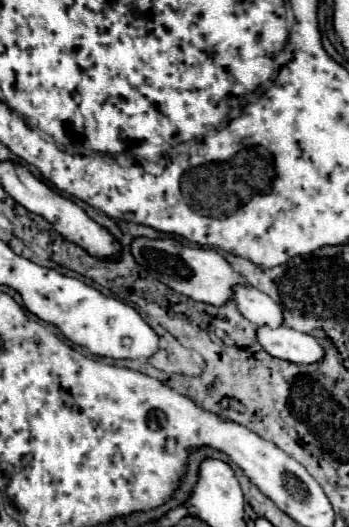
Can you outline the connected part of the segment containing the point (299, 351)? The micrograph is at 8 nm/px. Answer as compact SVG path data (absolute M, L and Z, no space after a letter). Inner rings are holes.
M257 328L259 344L275 358L293 362L293 364L315 364L325 358L323 348L309 334L297 332L293 328Z

